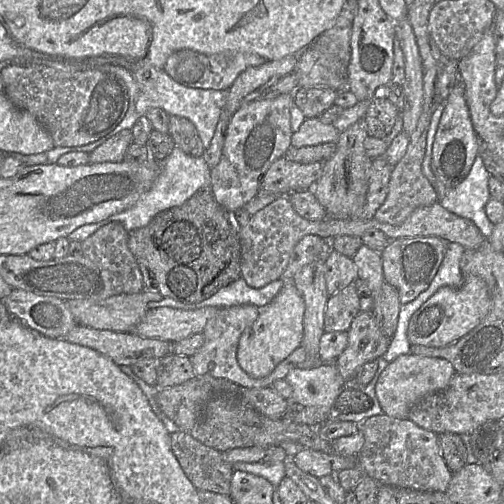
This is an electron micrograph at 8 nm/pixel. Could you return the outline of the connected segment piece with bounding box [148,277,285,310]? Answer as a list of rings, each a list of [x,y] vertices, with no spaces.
[[[240,277],[201,302],[183,303],[172,298],[163,297],[159,301],[150,301],[148,309],[170,307],[181,310],[195,310],[210,306],[222,308],[234,305],[252,305],[261,308],[267,305],[279,293],[284,283],[284,280],[277,279],[261,288],[252,288]]]

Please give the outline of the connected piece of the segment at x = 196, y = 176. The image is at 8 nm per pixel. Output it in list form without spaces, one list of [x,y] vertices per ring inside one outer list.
[[[175,146],[169,156],[160,162],[160,171],[152,187],[143,193],[134,205],[103,221],[79,227],[66,238],[69,241],[82,242],[98,229],[111,222],[121,223],[129,233],[130,231],[148,225],[160,212],[182,205],[197,191],[206,187],[211,187],[211,177],[210,168],[207,165],[205,158],[190,156]]]

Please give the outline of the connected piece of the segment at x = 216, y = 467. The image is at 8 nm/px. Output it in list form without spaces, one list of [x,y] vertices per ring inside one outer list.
[[[184,431],[171,433],[170,445],[185,475],[198,491],[210,491],[230,496],[230,483],[234,470],[232,465],[224,460],[222,452],[204,445],[189,432]]]

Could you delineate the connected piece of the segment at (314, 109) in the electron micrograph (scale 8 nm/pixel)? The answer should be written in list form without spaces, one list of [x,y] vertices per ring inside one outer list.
[[[329,87],[297,88],[293,92],[293,103],[307,119],[318,118],[332,107],[337,91]]]

